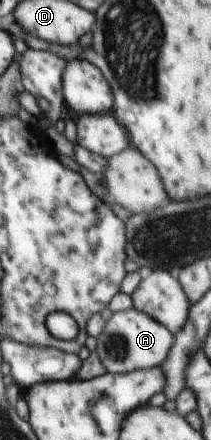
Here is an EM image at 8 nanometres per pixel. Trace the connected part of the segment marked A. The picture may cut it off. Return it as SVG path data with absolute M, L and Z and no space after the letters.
M130 306L128 310L114 311L102 334L96 339L98 351L95 352L107 367L107 371L119 374L160 367L167 358L175 337L159 321Z

